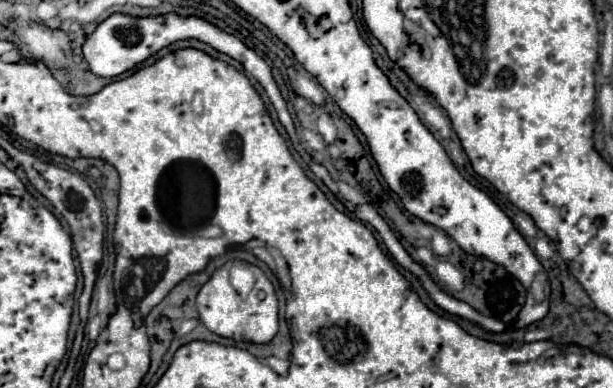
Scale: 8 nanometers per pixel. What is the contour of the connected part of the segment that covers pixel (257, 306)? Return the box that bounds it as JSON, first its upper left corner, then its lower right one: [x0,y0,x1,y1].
[197,264,279,344]

